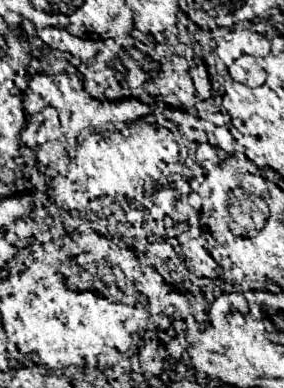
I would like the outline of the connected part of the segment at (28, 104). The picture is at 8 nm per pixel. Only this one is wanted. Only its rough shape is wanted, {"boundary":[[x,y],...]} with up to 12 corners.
{"boundary":[[33,91],[25,95],[27,113],[39,113],[43,99]]}

